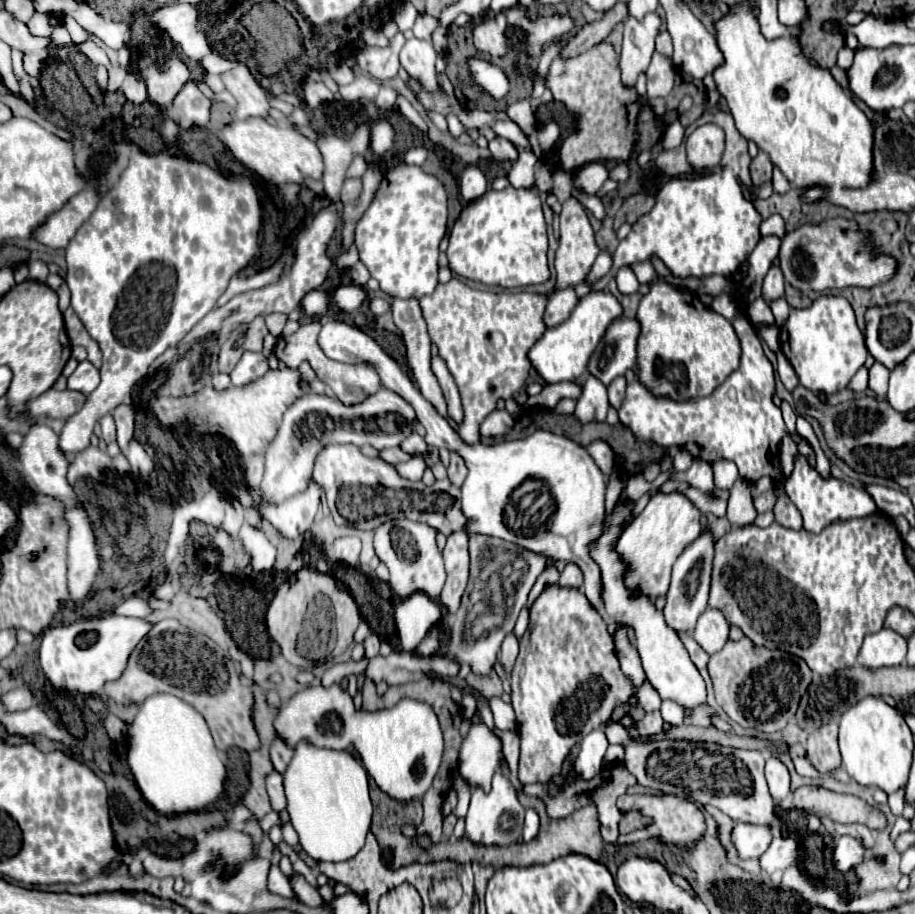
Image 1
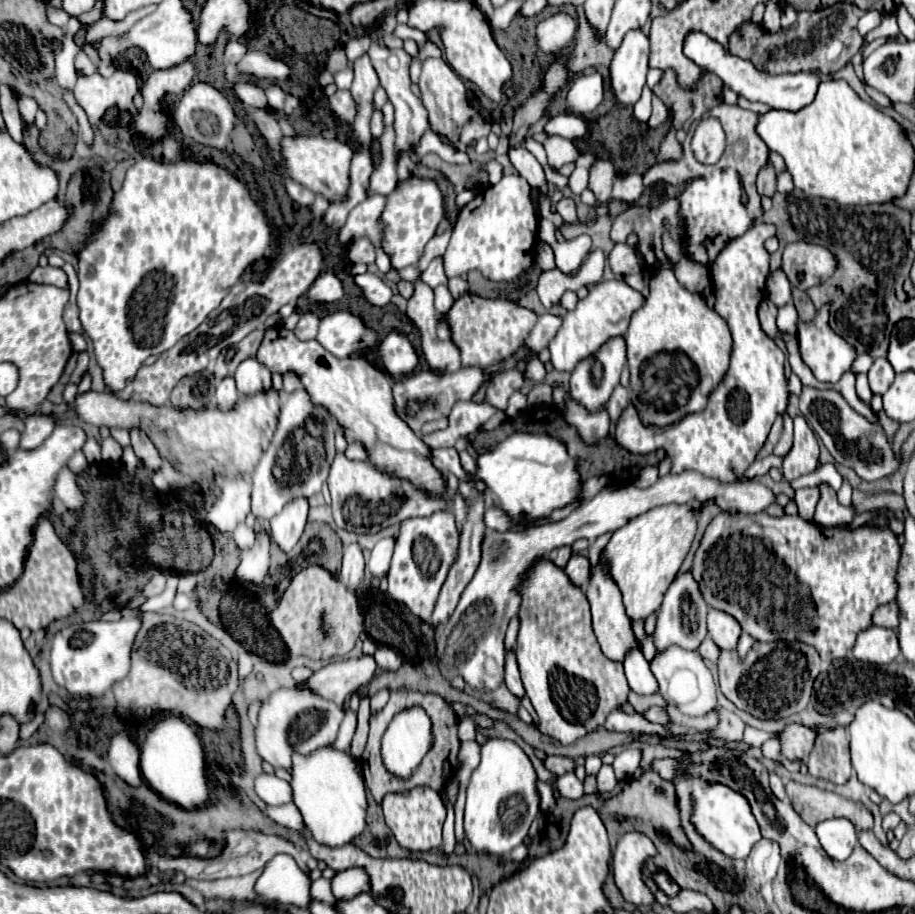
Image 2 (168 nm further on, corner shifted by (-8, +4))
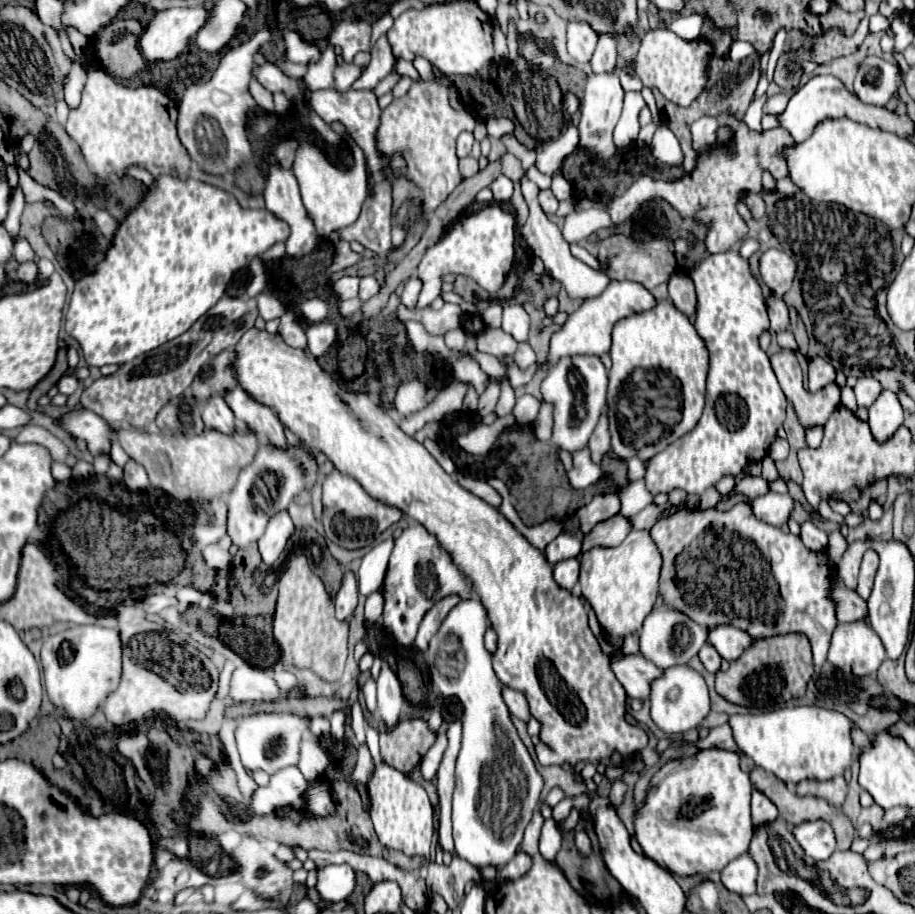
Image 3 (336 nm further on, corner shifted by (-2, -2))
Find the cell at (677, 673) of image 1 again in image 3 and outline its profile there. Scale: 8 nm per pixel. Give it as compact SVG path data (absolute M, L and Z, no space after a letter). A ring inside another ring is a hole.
M673 666L651 684L651 720L665 734L683 734L699 726L709 714L707 684L699 672L689 666Z

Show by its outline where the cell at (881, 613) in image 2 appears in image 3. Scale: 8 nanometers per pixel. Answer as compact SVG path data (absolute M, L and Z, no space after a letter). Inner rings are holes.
M833 572L833 592L829 592L829 596L833 596L833 604L837 604L839 622L867 620L865 600L857 596L855 590L849 590L837 572Z

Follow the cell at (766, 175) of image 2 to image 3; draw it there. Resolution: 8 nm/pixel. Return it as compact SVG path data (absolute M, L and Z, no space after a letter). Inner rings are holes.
M749 192L749 194L745 196L745 204L747 204L747 208L751 210L751 214L753 214L755 220L759 220L759 218L765 214L765 202L763 202L761 194Z

